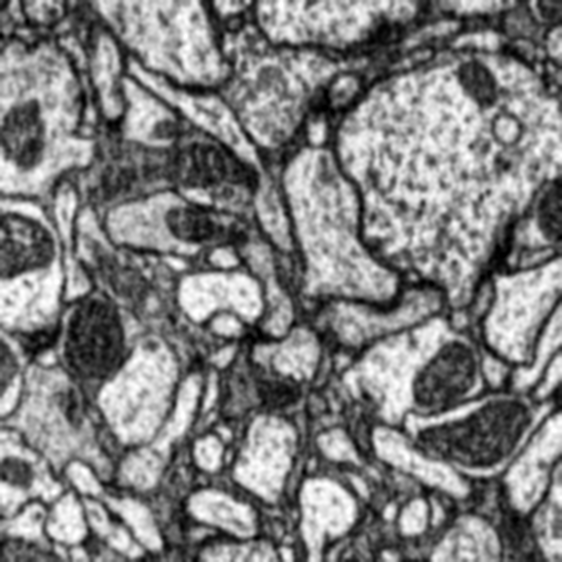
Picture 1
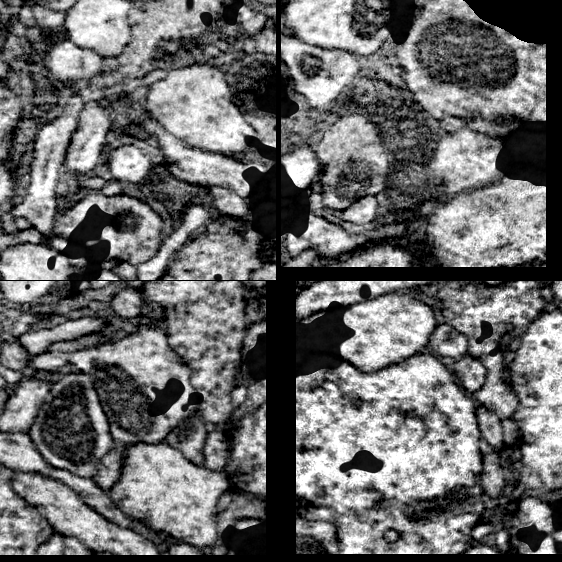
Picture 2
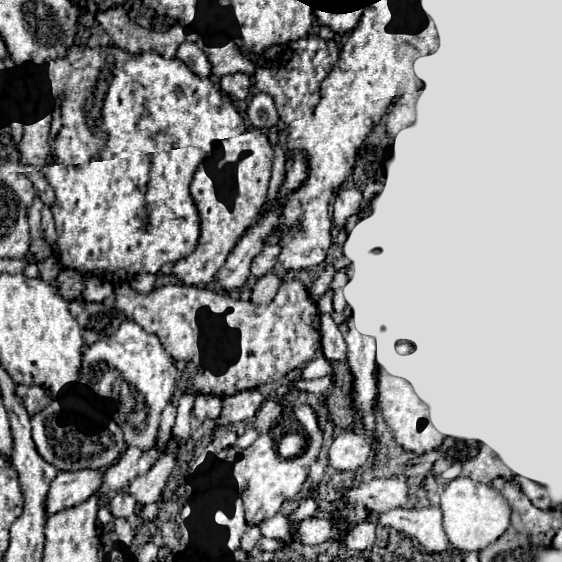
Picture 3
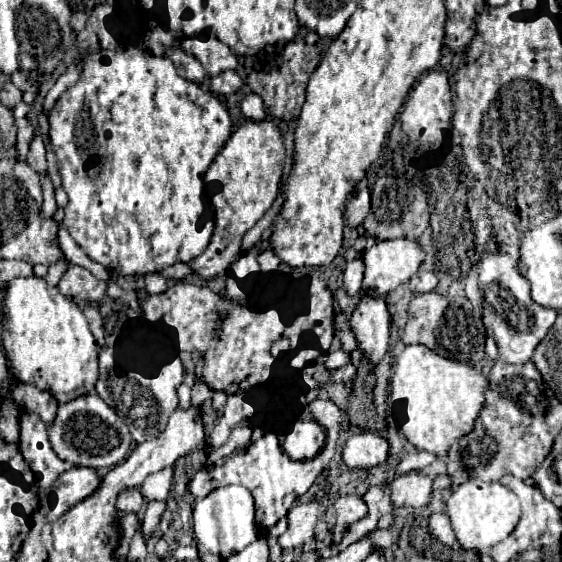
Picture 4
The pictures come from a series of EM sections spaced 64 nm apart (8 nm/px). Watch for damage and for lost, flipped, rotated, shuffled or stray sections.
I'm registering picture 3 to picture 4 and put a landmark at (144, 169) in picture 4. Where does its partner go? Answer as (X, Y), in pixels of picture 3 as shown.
(132, 170)

